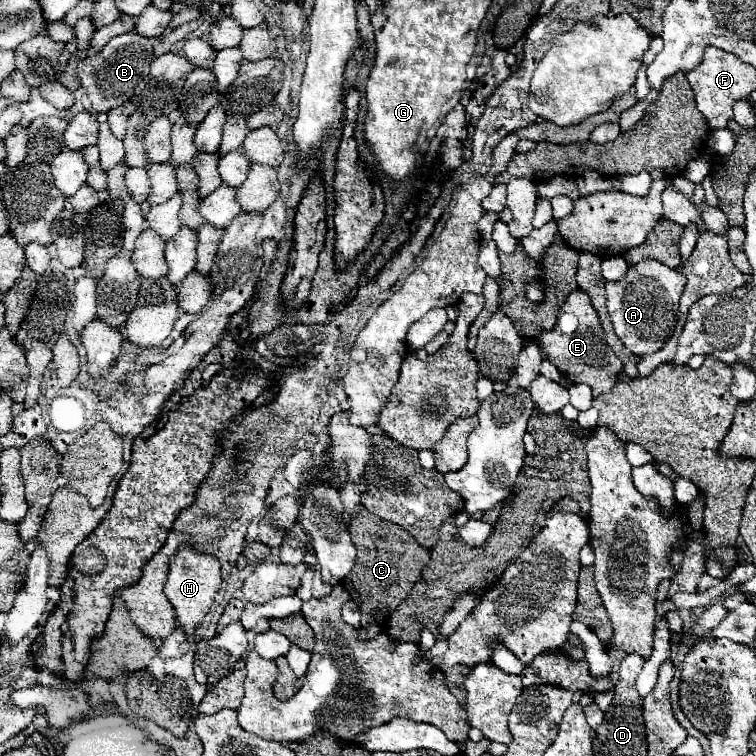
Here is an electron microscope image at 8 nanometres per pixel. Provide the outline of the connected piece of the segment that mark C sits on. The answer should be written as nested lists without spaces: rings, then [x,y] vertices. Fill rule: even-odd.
[[[359,506],[359,512],[351,518],[349,532],[357,548],[357,558],[351,574],[341,584],[351,594],[351,600],[359,606],[361,622],[373,622],[371,616],[377,610],[393,612],[395,606],[407,598],[411,586],[419,580],[423,566],[429,562],[429,550],[421,548],[405,528],[381,520],[363,506]]]

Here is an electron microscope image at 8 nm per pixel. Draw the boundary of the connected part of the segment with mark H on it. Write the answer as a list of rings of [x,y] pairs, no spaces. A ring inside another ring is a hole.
[[[183,546],[179,556],[175,554],[171,558],[169,568],[171,570],[169,570],[169,580],[165,584],[165,594],[175,608],[177,624],[185,630],[185,634],[193,634],[193,630],[201,624],[203,616],[209,612],[209,606],[213,604],[213,596],[221,586],[221,564],[211,554],[203,554],[193,546]]]

